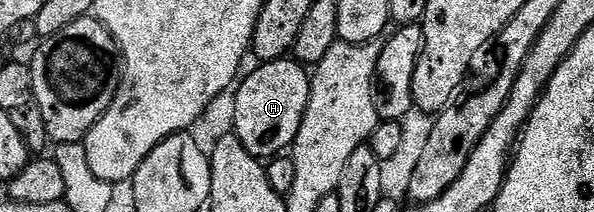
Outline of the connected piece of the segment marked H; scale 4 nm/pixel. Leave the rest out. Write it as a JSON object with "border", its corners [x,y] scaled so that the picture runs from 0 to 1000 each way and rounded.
{"border":[[[493,274],[449,283],[433,311],[414,382],[409,373],[399,401],[391,623],[428,736],[461,745],[493,684],[505,575],[512,575],[522,476],[524,344]]]}

